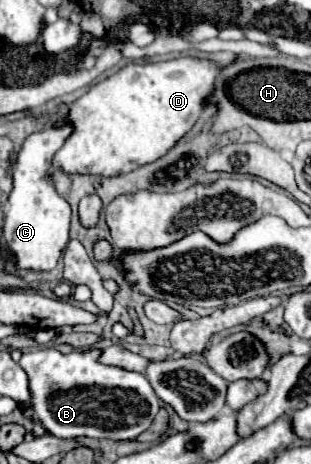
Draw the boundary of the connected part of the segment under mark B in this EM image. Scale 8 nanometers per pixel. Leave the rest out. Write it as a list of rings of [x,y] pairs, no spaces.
[[[39,348],[21,356],[19,366],[29,376],[33,390],[33,410],[47,432],[61,440],[107,438],[135,440],[145,432],[159,412],[159,396],[149,380],[139,372],[127,372],[97,362],[101,350],[71,350],[61,354],[53,348]]]

